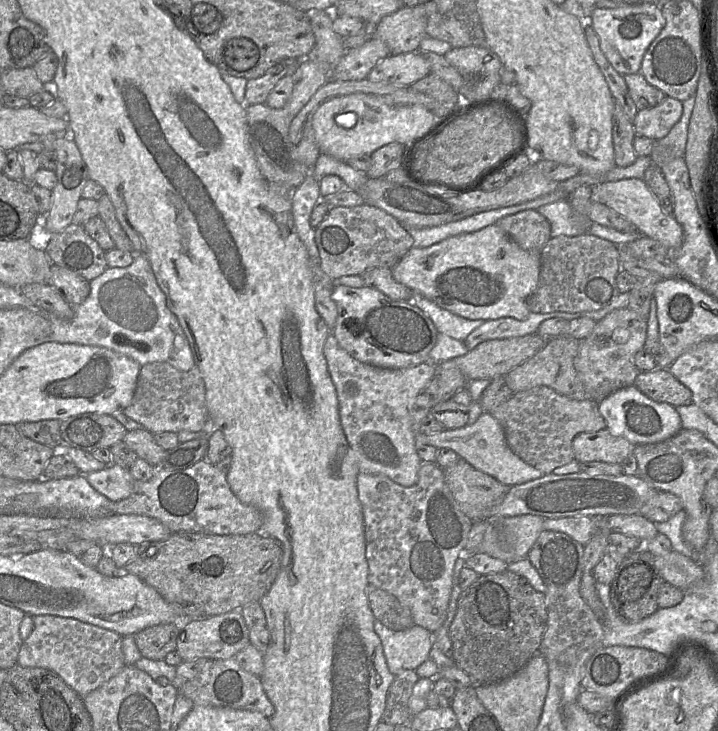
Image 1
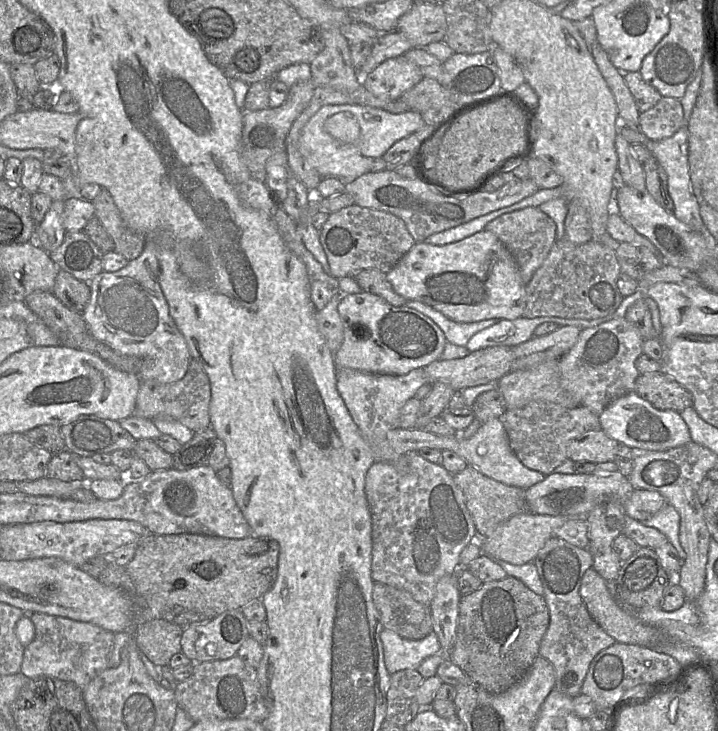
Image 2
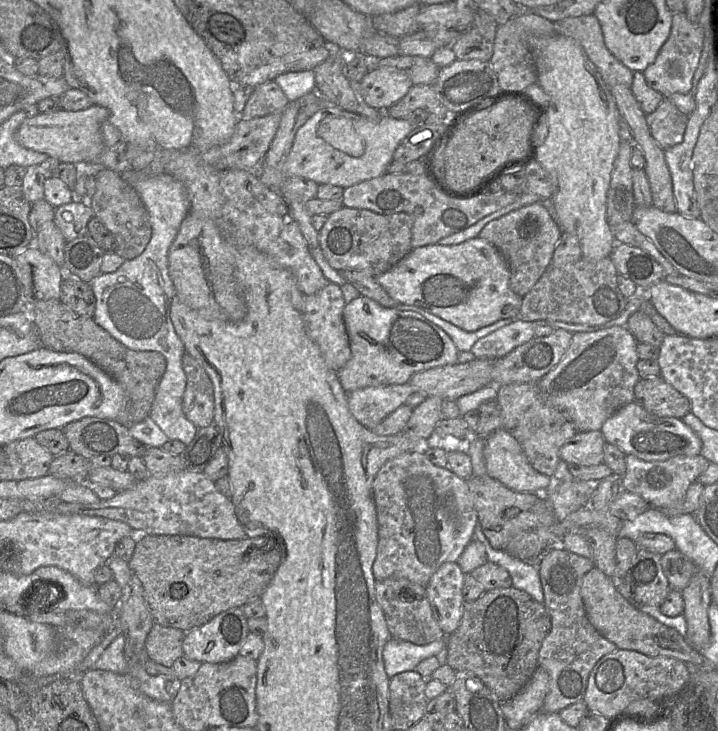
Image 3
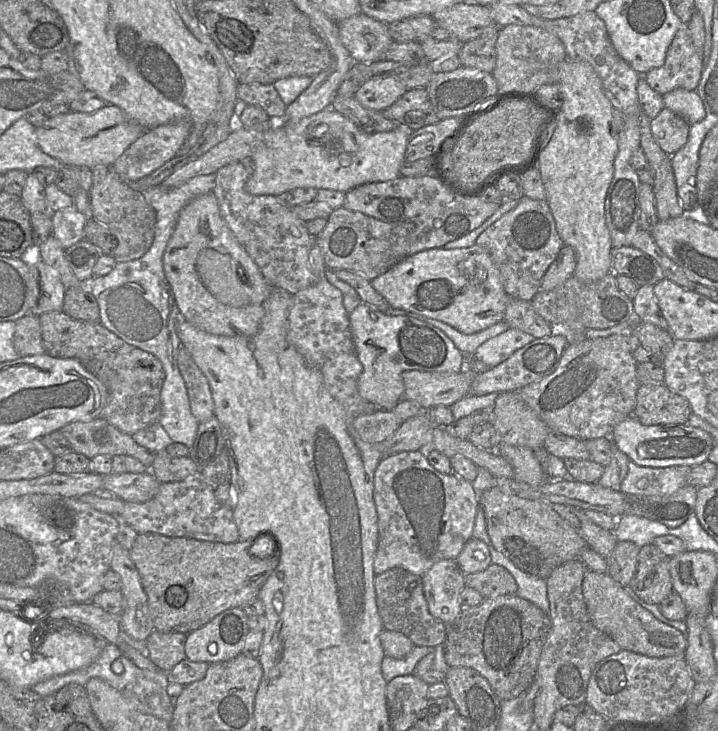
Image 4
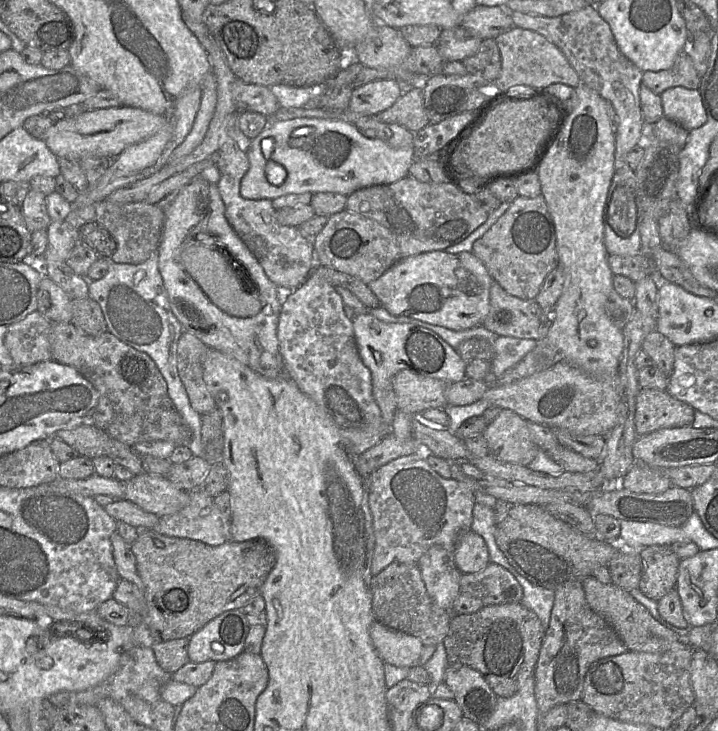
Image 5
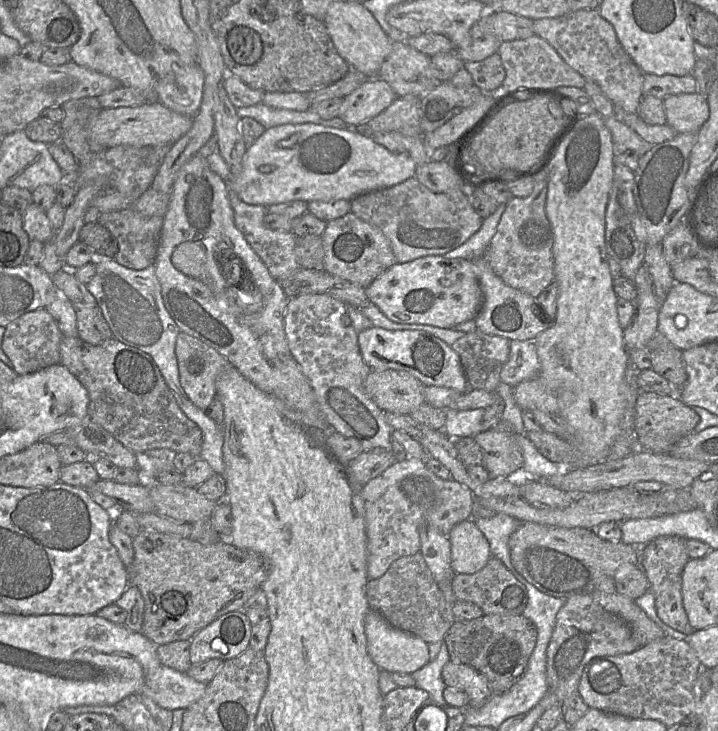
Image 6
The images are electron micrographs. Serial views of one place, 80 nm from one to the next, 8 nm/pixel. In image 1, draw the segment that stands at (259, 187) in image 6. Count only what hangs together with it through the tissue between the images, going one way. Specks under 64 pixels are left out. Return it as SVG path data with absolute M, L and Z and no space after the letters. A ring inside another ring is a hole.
M354 93L323 102L314 113L312 126L320 153L347 162L359 155L371 155L389 143L398 142L406 145L427 132L436 119L433 112L423 105L392 106L377 96ZM340 113L355 113L355 125L349 129L339 126L334 117Z

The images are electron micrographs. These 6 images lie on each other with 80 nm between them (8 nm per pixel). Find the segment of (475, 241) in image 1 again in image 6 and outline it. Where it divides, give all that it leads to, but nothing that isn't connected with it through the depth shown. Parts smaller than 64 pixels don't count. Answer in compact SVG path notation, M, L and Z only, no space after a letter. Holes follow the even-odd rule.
M441 255L417 258L410 262L395 263L365 288L369 301L377 306L390 320L397 323L415 323L451 329L478 314L483 296L471 260L449 259Z

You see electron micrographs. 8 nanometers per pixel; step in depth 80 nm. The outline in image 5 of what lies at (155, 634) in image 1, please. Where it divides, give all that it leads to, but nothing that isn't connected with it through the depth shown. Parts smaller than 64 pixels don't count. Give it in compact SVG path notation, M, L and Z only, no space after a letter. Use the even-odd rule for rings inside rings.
M178 638L168 641L153 641L151 648L158 665L164 671L173 674L190 661L188 645L189 638Z

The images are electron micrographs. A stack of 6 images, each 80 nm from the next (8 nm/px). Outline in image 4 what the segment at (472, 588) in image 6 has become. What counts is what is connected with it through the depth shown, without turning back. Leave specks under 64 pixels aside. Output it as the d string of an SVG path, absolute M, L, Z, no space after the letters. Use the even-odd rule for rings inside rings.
M491 564L483 571L466 574L465 586L478 591L484 599L517 594L512 574L501 565Z

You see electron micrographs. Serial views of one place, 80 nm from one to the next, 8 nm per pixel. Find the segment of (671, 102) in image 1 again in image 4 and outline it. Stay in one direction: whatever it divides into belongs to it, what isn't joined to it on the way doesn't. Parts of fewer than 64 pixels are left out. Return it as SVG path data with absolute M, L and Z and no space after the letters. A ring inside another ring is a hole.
M666 107L650 121L650 126L655 141L668 155L676 153L688 140L690 123Z

